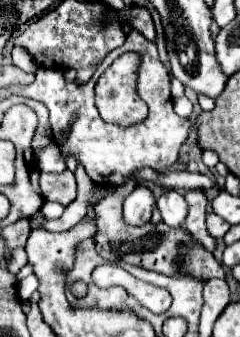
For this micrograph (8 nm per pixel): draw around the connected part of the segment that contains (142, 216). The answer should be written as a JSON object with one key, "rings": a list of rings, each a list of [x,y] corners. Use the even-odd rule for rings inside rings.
{"rings":[[[136,185],[134,191],[124,199],[124,219],[128,225],[144,225],[150,221],[156,199],[146,185]]]}

